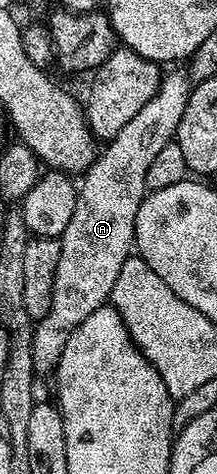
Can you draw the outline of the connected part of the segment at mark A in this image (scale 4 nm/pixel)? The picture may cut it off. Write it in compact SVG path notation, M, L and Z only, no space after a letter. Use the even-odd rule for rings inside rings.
M172 72L163 77L160 81L160 89L114 134L114 138L103 145L102 151L97 155L96 160L83 173L81 182L78 184L77 202L74 206L74 214L71 215L70 224L58 239L62 246L62 255L58 257L58 270L54 270L54 290L50 298L50 310L46 318L35 321L32 330L32 353L34 354L34 366L37 373L51 373L56 363L62 358L62 350L69 340L70 334L94 310L105 307L109 303L114 282L118 282L118 274L122 274L122 266L127 262L128 257L133 255L134 241L136 238L136 215L138 206L144 200L146 189L146 170L150 170L150 162L162 151L162 146L173 143L176 139L178 122L182 122L182 114L188 105L188 96L192 93L194 84L189 73Z

